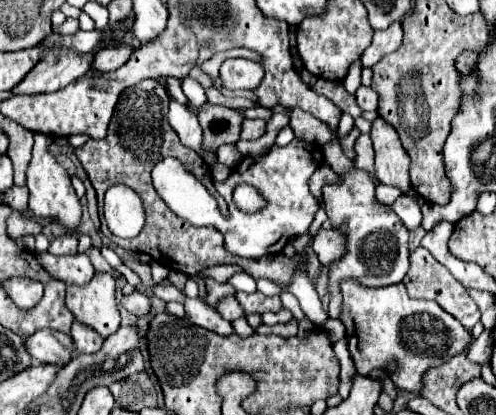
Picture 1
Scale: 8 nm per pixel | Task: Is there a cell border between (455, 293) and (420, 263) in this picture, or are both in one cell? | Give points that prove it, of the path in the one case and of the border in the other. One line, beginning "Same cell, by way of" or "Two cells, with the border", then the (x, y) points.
Same cell, by way of (454, 290), (438, 285)

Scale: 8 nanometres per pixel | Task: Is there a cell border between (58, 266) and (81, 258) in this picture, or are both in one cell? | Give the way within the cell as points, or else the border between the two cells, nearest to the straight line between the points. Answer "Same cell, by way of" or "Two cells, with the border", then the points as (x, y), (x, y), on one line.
Same cell, by way of (69, 261)

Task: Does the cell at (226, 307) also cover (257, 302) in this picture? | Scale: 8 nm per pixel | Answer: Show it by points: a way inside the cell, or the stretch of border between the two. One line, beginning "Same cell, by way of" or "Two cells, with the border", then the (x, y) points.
Two cells, with the border (235, 296), (237, 298), (237, 301), (239, 302), (239, 305), (241, 305), (241, 307), (243, 308), (245, 316)

